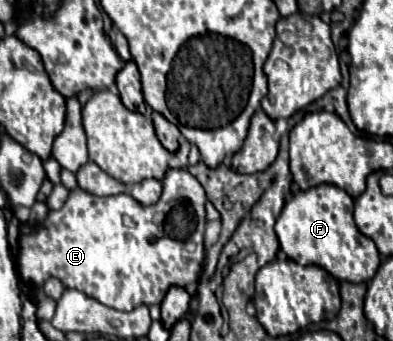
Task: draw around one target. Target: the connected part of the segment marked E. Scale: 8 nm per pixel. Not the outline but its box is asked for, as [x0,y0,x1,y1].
[18,169,204,311]

